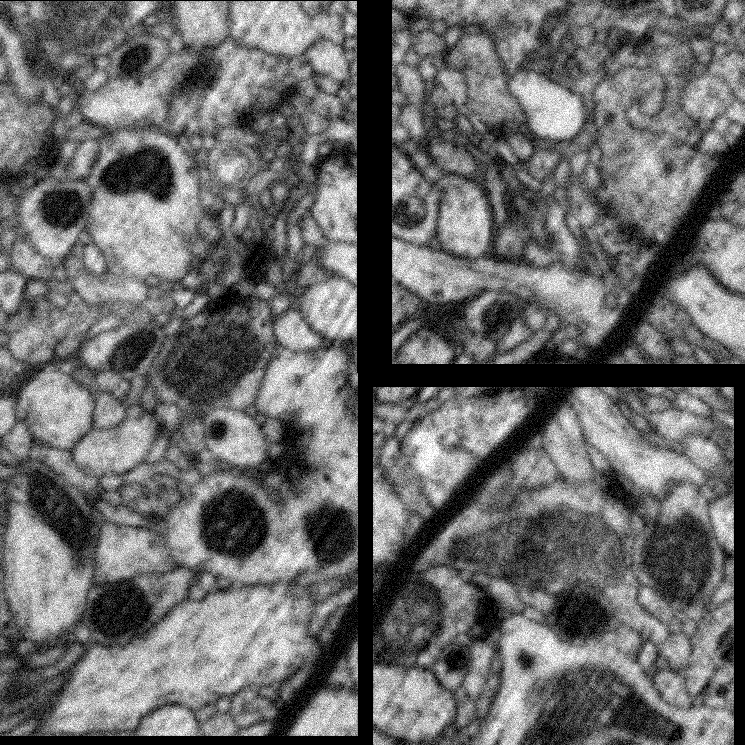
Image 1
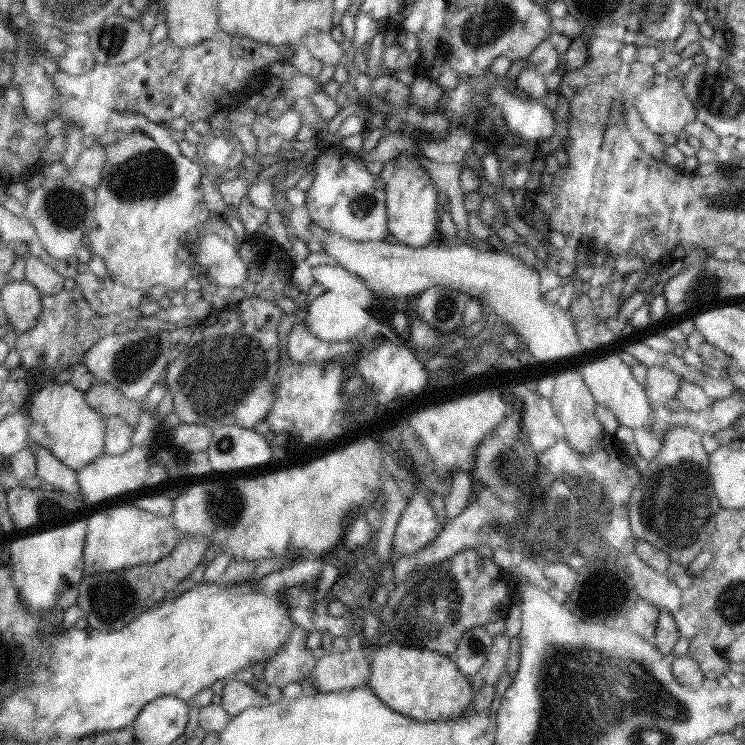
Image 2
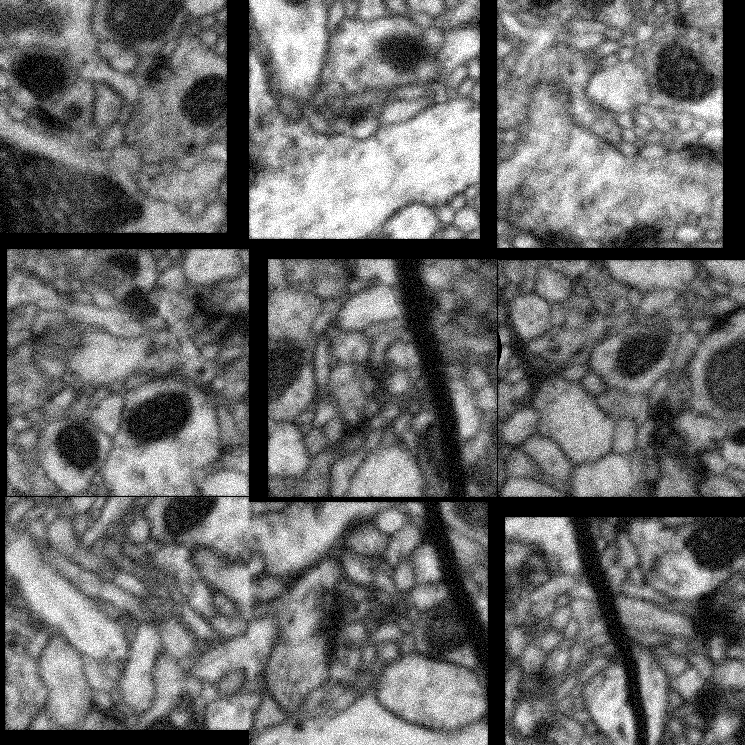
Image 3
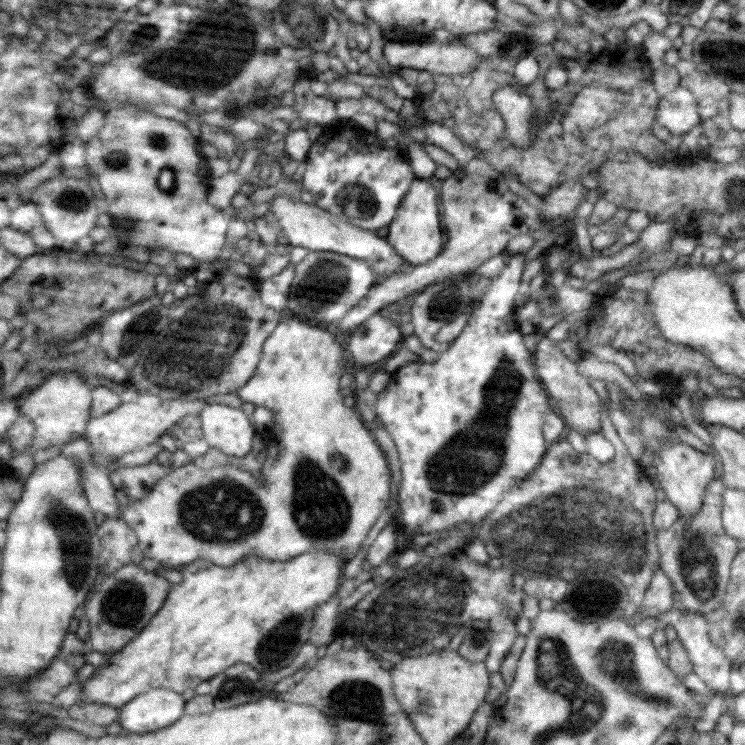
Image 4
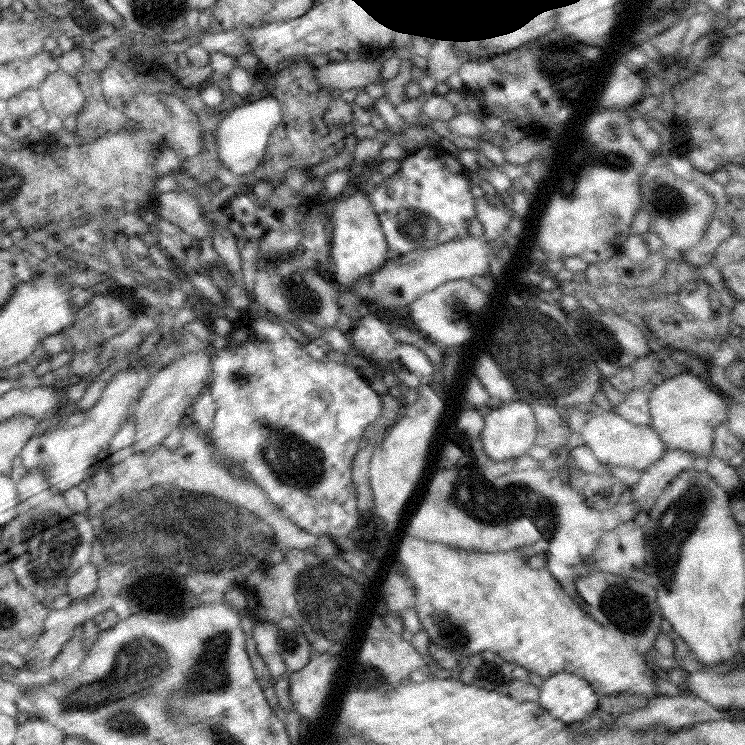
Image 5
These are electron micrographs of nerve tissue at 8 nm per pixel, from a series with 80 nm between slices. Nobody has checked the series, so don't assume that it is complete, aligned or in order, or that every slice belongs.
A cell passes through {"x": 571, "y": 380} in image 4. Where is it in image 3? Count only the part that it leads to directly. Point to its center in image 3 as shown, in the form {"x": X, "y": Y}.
{"x": 61, "y": 666}

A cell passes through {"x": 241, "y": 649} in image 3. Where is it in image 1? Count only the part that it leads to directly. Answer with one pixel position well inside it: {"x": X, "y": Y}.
{"x": 439, "y": 278}

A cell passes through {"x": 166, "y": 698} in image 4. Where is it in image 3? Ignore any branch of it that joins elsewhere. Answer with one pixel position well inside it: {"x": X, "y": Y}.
{"x": 413, "y": 227}

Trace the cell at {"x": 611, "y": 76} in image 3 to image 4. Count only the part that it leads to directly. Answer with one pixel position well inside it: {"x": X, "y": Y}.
{"x": 678, "y": 111}

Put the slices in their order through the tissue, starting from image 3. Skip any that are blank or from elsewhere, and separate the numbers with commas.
3, 2, 1, 5, 4

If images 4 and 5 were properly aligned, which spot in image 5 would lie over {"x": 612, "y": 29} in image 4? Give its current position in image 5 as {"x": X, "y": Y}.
{"x": 150, "y": 45}

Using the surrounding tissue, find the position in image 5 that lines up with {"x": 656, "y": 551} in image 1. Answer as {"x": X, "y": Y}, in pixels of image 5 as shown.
{"x": 72, "y": 527}

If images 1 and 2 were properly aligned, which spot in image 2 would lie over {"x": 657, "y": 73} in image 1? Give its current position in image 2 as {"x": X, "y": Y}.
{"x": 623, "y": 86}

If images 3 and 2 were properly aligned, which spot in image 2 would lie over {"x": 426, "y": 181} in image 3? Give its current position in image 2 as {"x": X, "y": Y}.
{"x": 175, "y": 677}

